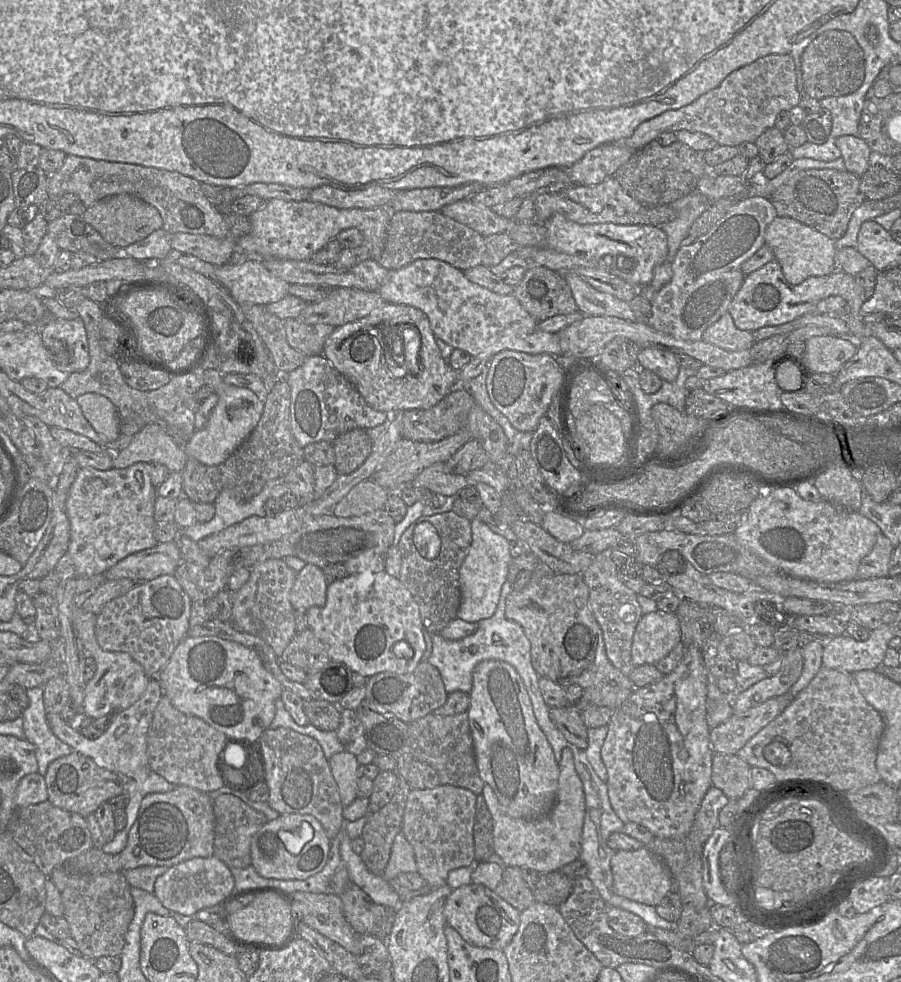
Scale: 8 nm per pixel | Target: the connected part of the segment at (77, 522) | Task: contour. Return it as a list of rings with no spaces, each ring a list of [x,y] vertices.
[[[148,463],[106,471],[80,469],[66,500],[70,523],[68,553],[74,562],[76,578],[101,577],[128,555],[155,547],[158,544],[154,536],[157,497]]]

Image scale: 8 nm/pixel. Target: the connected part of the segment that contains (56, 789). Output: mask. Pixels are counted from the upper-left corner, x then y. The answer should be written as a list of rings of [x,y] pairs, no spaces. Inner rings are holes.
[[[74,751],[51,762],[44,778],[48,801],[60,809],[83,817],[95,813],[109,799],[126,791],[126,779],[123,776],[100,768],[89,757]]]

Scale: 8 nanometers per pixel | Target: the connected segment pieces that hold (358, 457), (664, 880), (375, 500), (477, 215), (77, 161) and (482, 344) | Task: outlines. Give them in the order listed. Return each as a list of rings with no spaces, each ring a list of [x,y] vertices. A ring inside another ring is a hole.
[[[366,429],[349,430],[332,441],[334,466],[338,475],[348,475],[358,469],[372,450],[372,439]]]
[[[645,846],[633,851],[615,851],[611,859],[611,871],[615,894],[631,901],[656,907],[674,890],[674,878],[670,869],[661,858]]]
[[[371,479],[354,486],[349,493],[334,507],[332,514],[348,518],[383,509],[390,492]]]
[[[470,198],[445,205],[440,212],[473,230],[482,236],[508,232],[514,225],[514,218],[506,218],[495,213],[490,207],[473,202]]]
[[[66,155],[61,168],[48,177],[48,196],[57,197],[66,192],[77,194],[86,208],[106,197],[131,194],[154,206],[162,217],[163,228],[171,234],[205,234],[218,238],[232,236],[226,216],[209,202],[201,190],[201,183],[178,172]]]
[[[417,259],[410,264],[390,270],[378,294],[389,303],[405,304],[423,311],[429,318],[437,338],[454,348],[467,351],[472,357],[479,354],[494,356],[502,350],[529,354],[561,356],[557,333],[538,327],[538,322],[513,295],[497,294],[471,282],[463,271],[439,259]]]

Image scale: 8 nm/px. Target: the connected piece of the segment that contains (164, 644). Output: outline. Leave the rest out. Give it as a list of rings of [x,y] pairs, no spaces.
[[[162,575],[140,582],[101,609],[96,619],[97,642],[105,651],[128,653],[150,678],[155,678],[187,636],[191,605],[191,598],[174,575]]]

